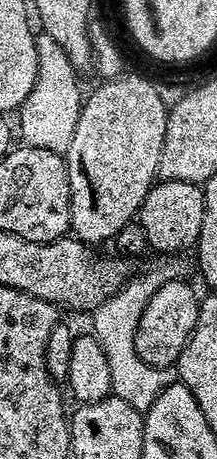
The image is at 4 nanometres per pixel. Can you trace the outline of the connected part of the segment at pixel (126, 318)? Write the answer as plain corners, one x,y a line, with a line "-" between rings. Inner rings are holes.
165,260
162,266
157,266
154,270
147,271
146,274
138,273
130,278
128,284
114,298
103,303
92,315
93,326
97,329
95,337
107,356
107,364
111,366
114,395
135,394
133,390
135,388
135,362
143,364
143,360
137,355
137,329
143,320
143,312
147,304
151,304
155,292
159,292
163,284
182,277
180,268
173,262
176,261
-
121,346
129,346
129,348
121,348

